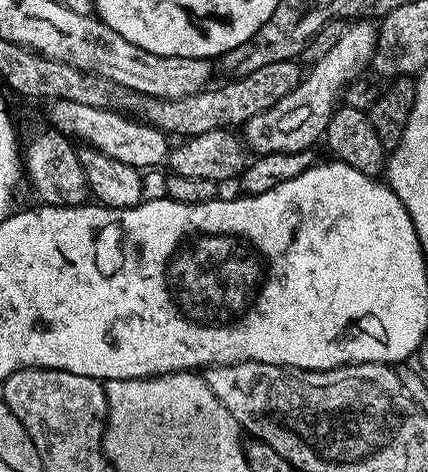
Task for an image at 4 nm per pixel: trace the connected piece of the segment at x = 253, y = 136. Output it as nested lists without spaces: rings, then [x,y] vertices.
[[[367,19],[352,20],[344,28],[341,39],[337,39],[337,44],[333,46],[333,51],[327,52],[316,65],[310,66],[308,73],[311,74],[308,77],[306,74],[300,80],[299,85],[293,87],[293,91],[289,91],[289,95],[285,95],[285,99],[273,103],[273,107],[269,107],[269,111],[261,111],[261,115],[253,115],[253,119],[249,119],[241,126],[241,136],[252,154],[305,151],[306,149],[318,146],[318,141],[320,144],[321,138],[326,134],[329,127],[329,119],[340,104],[348,83],[360,76],[371,64],[371,56],[375,53],[377,29],[374,24],[370,25],[370,23],[372,24]]]

